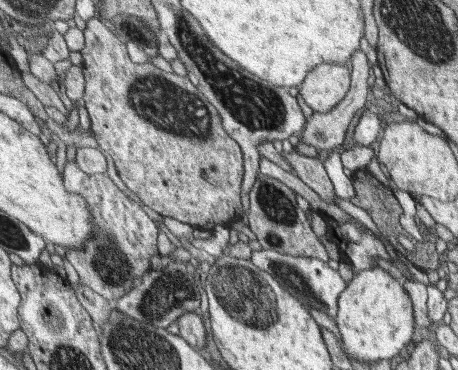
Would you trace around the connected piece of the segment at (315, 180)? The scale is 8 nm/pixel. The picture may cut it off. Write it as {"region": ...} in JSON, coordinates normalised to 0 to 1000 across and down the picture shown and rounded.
{"region":[[[618,411],[622,427],[640,446],[640,468],[648,468],[675,503],[681,503],[714,546],[731,551],[736,524],[729,497],[705,432],[666,422],[653,411]]]}

